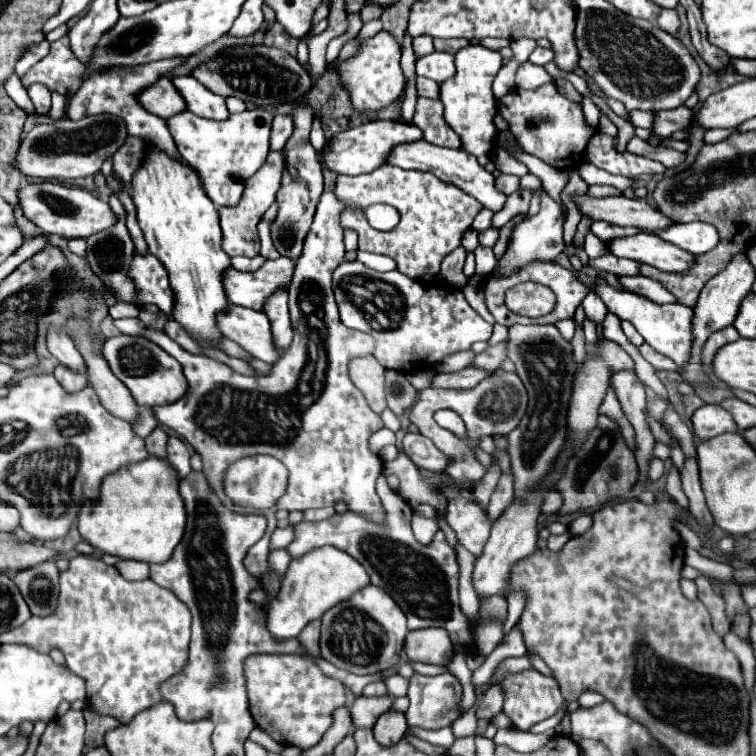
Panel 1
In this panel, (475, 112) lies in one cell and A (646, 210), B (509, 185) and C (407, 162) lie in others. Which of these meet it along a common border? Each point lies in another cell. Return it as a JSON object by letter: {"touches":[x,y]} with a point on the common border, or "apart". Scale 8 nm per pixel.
{"A":"apart","B":"apart","C":{"touches":[474,156]}}

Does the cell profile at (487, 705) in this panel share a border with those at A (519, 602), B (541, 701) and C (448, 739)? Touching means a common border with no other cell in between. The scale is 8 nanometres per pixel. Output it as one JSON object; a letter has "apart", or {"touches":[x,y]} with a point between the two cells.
{"A":"apart","B":{"touches":[504,694]},"C":"apart"}

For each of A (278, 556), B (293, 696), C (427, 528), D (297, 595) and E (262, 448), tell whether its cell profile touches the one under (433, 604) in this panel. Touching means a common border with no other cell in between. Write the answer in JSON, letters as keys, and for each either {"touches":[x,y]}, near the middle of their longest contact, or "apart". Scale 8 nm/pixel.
{"A":{"touches":[288,553]},"B":"apart","C":{"touches":[420,541]},"D":{"touches":[340,550]},"E":{"touches":[379,499]}}

